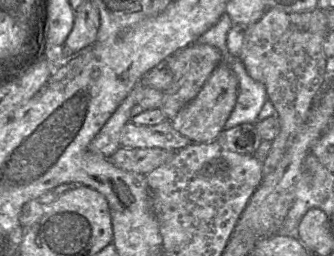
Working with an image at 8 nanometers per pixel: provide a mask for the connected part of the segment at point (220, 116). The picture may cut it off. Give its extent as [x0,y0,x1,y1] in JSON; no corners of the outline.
[171,62,238,144]

